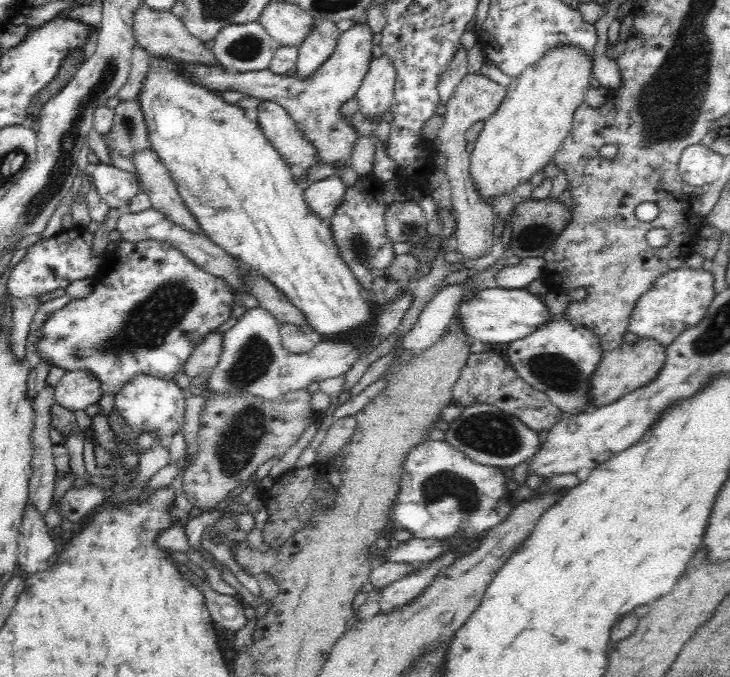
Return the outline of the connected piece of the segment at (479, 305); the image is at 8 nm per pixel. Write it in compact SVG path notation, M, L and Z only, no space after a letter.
M484 287L474 292L474 296L463 298L456 304L455 316L470 340L480 340L484 344L508 344L520 340L534 332L540 324L550 321L550 314L541 299L527 289L505 289Z

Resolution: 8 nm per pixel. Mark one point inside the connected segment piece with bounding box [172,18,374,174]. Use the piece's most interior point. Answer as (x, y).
(313, 103)

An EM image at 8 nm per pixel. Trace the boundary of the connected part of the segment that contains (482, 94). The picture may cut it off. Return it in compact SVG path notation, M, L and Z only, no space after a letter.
M467 74L463 81L456 87L454 94L447 102L447 111L443 114L444 122L437 136L432 140L432 146L436 151L444 152L448 158L448 164L444 170L450 180L453 213L457 220L458 252L464 257L476 260L490 254L490 250L496 243L494 236L495 218L492 213L492 204L486 205L486 201L476 193L474 183L468 175L470 153L465 149L468 142L465 140L466 131L475 122L488 118L501 105L507 93L507 87L498 84L486 75Z

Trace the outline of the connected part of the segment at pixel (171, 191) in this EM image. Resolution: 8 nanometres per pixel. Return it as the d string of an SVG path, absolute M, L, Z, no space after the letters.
M146 149L134 155L134 166L142 180L140 190L151 200L151 207L162 213L170 223L178 225L186 231L207 237L200 228L193 214L184 204L170 178L168 170L159 160L153 149Z

